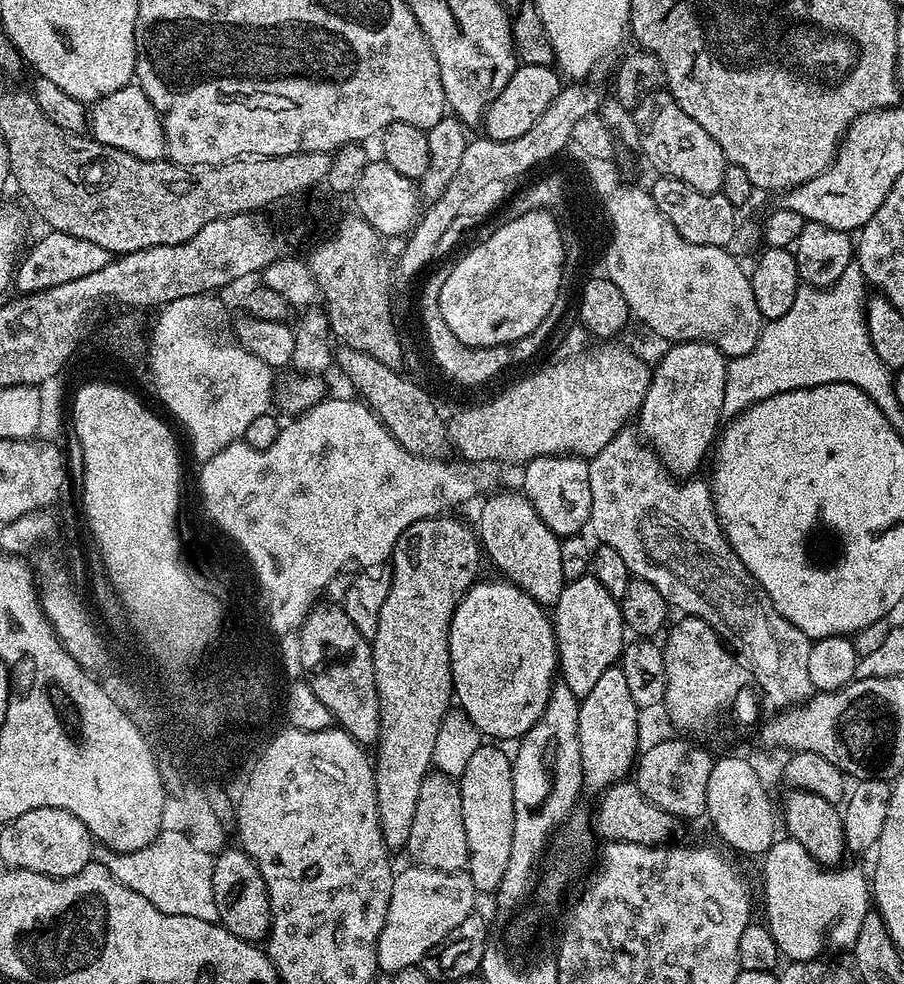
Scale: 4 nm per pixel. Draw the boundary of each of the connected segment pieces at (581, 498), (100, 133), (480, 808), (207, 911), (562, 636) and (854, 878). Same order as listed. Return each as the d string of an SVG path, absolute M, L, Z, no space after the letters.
M539 456L523 465L522 491L534 506L538 518L561 538L585 531L590 518L590 474L588 460L579 456Z
M135 82L122 86L122 90L114 90L114 94L106 94L106 98L91 105L90 135L99 144L134 154L134 158L163 160L166 156L166 134L162 130L160 115Z
M492 742L481 743L478 750L474 750L474 755L470 757L470 763L466 765L466 770L458 777L460 785L460 797L462 798L462 826L466 826L466 846L468 847L468 867L466 869L468 876L474 882L477 893L484 892L495 893L502 882L502 874L506 874L506 865L510 863L510 845L514 838L514 778L512 777L512 756L504 753L500 747Z
M162 830L150 846L132 852L112 852L98 844L92 849L92 858L158 911L218 922L217 903L212 895L212 856L197 849L183 833Z
M589 574L569 580L554 606L554 627L559 679L564 680L566 686L570 686L570 690L582 698L594 690L598 678L602 678L606 670L617 667L624 650L626 629L620 613L620 602L602 587L602 582L598 582L596 576Z
M777 839L762 856L764 861L764 916L781 957L819 960L824 952L850 950L873 903L870 880L860 868L825 866L797 840Z

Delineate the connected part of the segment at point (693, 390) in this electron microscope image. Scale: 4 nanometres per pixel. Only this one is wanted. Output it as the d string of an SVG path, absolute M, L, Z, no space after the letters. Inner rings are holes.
M706 342L673 343L669 348L672 349L661 358L660 365L651 369L652 380L648 383L646 398L638 413L638 432L673 476L690 478L699 473L696 471L699 470L704 455L707 452L709 455L722 428L722 394L726 394L728 360L714 345Z

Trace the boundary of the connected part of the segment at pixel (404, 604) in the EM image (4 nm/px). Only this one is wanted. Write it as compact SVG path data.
M443 514L427 517L426 519L414 522L401 537L392 550L390 567L392 569L392 581L390 582L390 594L386 594L386 602L382 605L382 614L378 614L378 630L371 640L372 665L374 666L374 682L376 693L380 703L380 737L374 745L374 775L376 778L376 809L378 810L378 822L382 830L384 845L389 850L407 849L410 842L410 829L414 826L414 806L418 806L418 790L422 790L422 782L430 775L432 768L432 755L434 754L434 741L438 738L438 730L442 726L442 718L453 707L454 693L452 691L452 671L450 670L450 650L448 649L448 631L450 622L454 618L454 610L458 602L477 583L480 572L480 560L482 561L482 549L477 533L471 527L468 528L460 520L455 520L452 514Z

